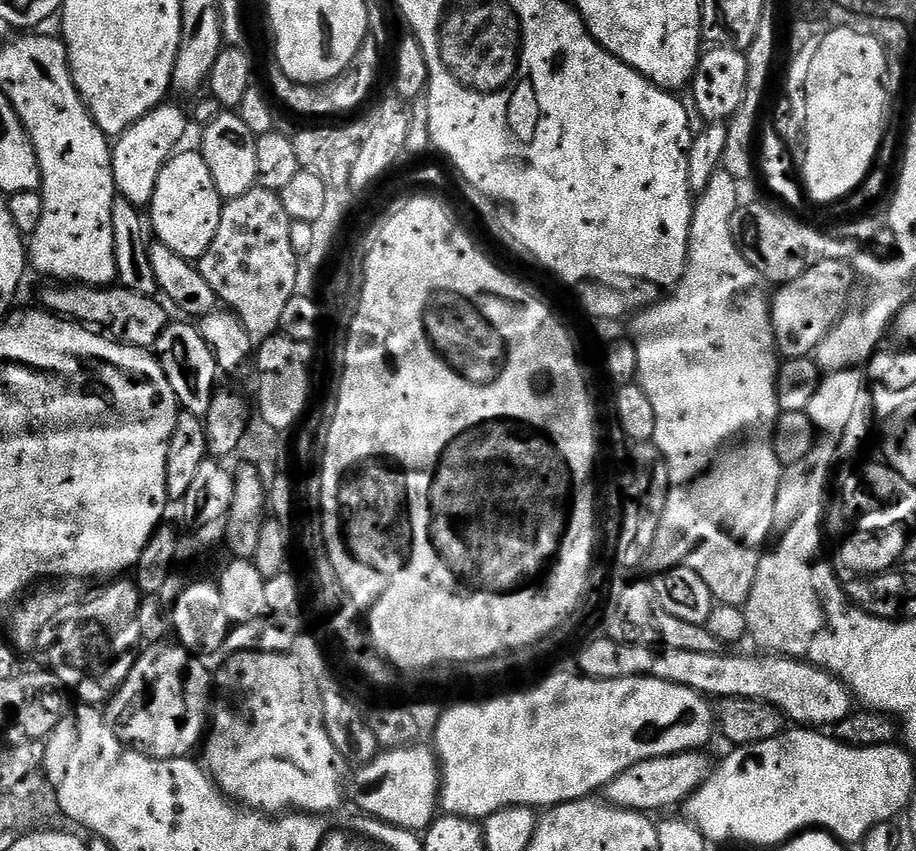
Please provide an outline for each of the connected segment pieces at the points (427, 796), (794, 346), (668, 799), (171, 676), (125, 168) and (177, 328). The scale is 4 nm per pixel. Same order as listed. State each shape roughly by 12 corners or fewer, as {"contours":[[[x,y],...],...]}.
{"contours":[[[424,744],[359,765],[365,816],[423,833],[437,819],[440,761]],[[809,263],[771,297],[784,360],[812,356],[849,311],[854,272]],[[700,750],[643,760],[602,790],[657,814],[683,805],[713,771]],[[172,640],[139,653],[108,714],[124,744],[185,757],[212,678]],[[168,103],[126,129],[112,150],[116,191],[151,205],[162,166],[190,125]],[[192,322],[162,330],[154,355],[181,409],[203,418],[218,391]]]}

